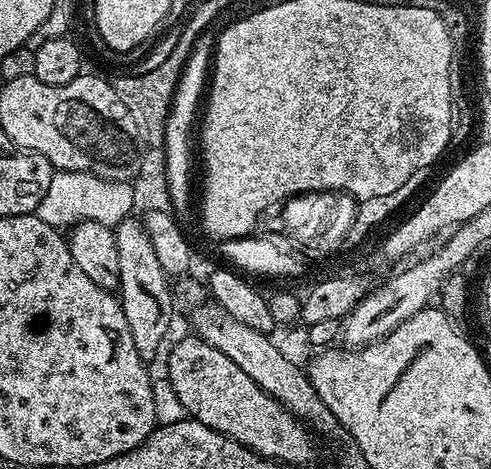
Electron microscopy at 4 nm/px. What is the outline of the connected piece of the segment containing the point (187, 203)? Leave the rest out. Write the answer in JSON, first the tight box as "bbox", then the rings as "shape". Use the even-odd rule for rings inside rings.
{"bbox":[164,30,216,214],"shape":[[[204,30],[201,32],[199,36],[196,37],[196,41],[194,42],[194,46],[190,50],[190,54],[186,58],[186,66],[182,66],[182,74],[178,78],[178,86],[174,86],[174,98],[170,102],[170,110],[166,114],[166,130],[164,131],[164,152],[165,152],[165,178],[166,178],[166,186],[169,190],[169,202],[171,204],[171,211],[176,214],[181,214],[180,212],[184,212],[188,207],[193,207],[194,204],[194,196],[192,200],[192,152],[194,156],[194,137],[198,132],[198,121],[202,116],[202,105],[206,100],[206,93],[208,91],[208,85],[210,83],[210,73],[212,71],[212,61],[214,59],[214,49],[216,47],[216,36],[213,33],[210,34],[211,31]]]}

